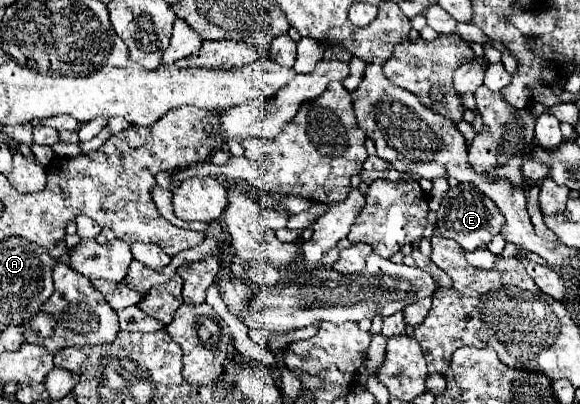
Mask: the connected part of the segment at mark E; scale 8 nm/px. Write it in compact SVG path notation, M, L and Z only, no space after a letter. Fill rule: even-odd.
M458 183L456 187L450 187L438 209L440 235L454 239L466 251L474 251L476 247L486 245L494 235L500 233L502 225L504 225L504 217L494 205L494 201L484 193L478 193L478 189L474 189L474 185L468 183Z

